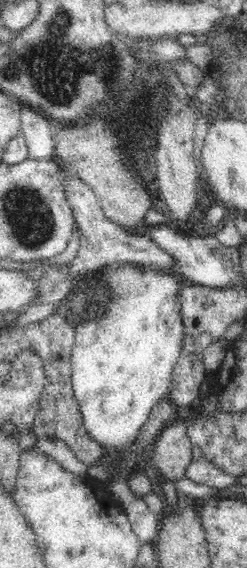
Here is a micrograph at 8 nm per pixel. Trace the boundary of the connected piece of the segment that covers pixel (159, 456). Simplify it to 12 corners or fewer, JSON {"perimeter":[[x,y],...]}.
{"perimeter":[[187,423],[158,435],[152,463],[167,479],[184,477],[192,461]]}

